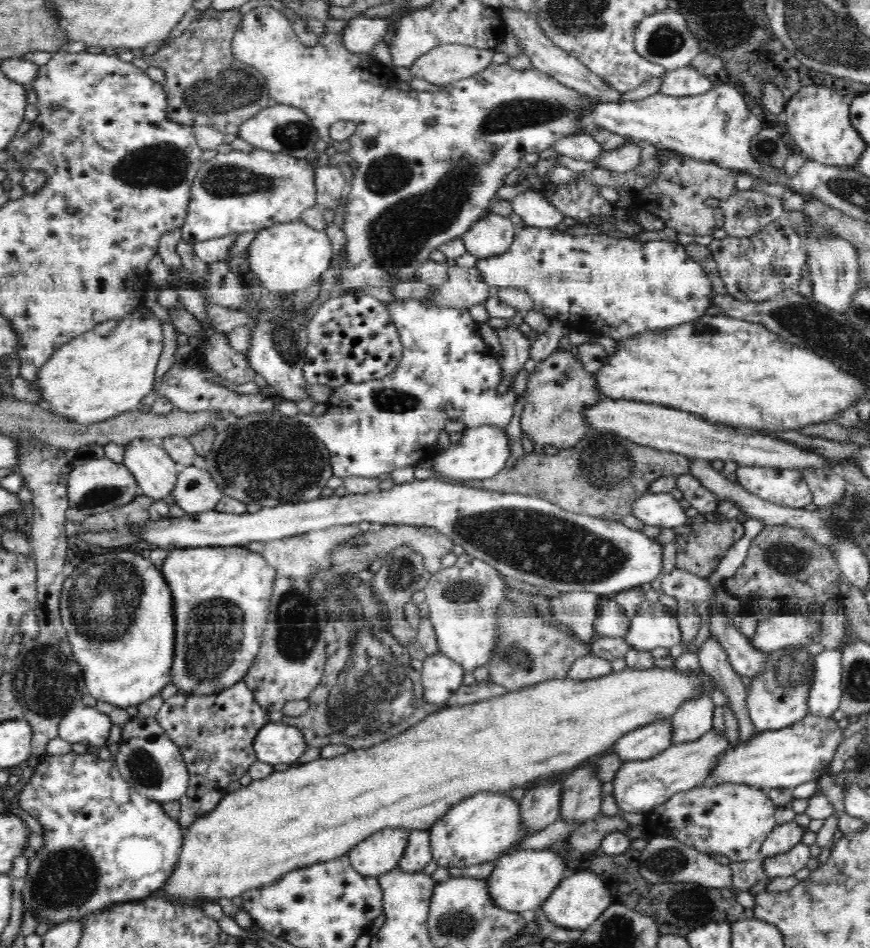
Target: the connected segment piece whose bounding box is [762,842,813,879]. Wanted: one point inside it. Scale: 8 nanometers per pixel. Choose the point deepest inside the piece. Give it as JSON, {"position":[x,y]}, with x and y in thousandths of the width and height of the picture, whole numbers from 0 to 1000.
{"position":[905,910]}

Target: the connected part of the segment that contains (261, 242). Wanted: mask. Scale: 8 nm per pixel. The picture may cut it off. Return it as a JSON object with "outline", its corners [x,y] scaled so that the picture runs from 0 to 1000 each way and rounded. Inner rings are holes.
{"outline":[[[340,232],[300,242],[283,263],[282,272],[287,282],[286,290],[297,294],[301,304],[336,312],[340,307],[367,301],[383,270],[374,243],[361,242],[349,233]]]}

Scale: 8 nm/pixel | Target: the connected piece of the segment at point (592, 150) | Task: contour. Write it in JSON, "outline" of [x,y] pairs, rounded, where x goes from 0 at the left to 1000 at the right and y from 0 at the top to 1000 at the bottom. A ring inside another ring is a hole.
{"outline":[[[657,140],[643,146],[633,152],[634,158],[644,165],[654,165],[662,169],[682,170],[694,162],[692,153],[677,140]]]}

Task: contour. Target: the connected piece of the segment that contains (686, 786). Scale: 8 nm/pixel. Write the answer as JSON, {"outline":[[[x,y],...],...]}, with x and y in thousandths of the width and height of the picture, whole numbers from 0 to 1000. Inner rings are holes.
{"outline":[[[817,769],[814,773],[795,782],[782,782],[754,799],[746,802],[731,802],[715,806],[705,821],[705,836],[714,857],[737,862],[746,853],[763,848],[774,838],[791,834],[809,827],[829,806],[833,794],[841,789],[833,772]]]}

